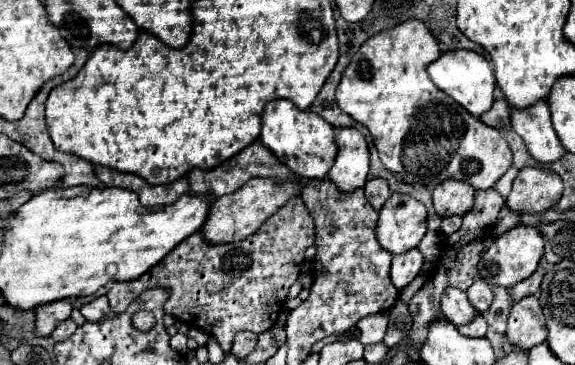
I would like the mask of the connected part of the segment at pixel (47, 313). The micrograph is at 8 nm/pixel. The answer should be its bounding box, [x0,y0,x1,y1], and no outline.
[36,299,72,335]

